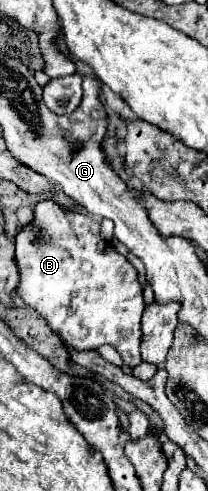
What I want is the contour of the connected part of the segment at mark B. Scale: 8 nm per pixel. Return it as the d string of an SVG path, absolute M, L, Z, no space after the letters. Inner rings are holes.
M52 199L38 201L34 205L34 219L22 227L16 235L16 265L20 281L16 285L16 295L48 323L48 327L64 341L66 347L76 351L96 349L104 343L112 345L124 359L128 367L142 363L140 359L140 317L146 309L142 301L142 285L138 281L136 269L122 257L112 245L104 245L100 237L100 223L90 215L78 213L74 209L60 207Z

